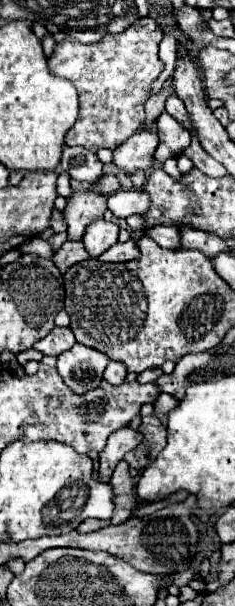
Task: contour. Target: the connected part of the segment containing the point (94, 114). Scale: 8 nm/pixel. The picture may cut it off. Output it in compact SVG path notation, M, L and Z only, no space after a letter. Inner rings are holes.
M147 17L117 35L105 35L99 43L83 45L77 39L57 43L49 57L49 71L57 77L69 79L79 91L79 119L67 131L65 145L81 145L93 153L99 149L115 149L129 139L145 123L145 101L151 97L151 85L163 71L159 59L159 41L163 31Z

